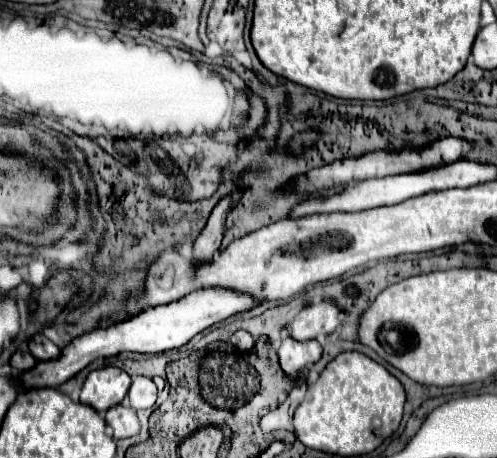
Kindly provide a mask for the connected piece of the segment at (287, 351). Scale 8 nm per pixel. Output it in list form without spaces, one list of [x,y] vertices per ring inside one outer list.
[[[285,338],[279,348],[279,364],[287,376],[295,376],[299,370],[315,364],[321,358],[321,344],[317,340],[297,342]]]

